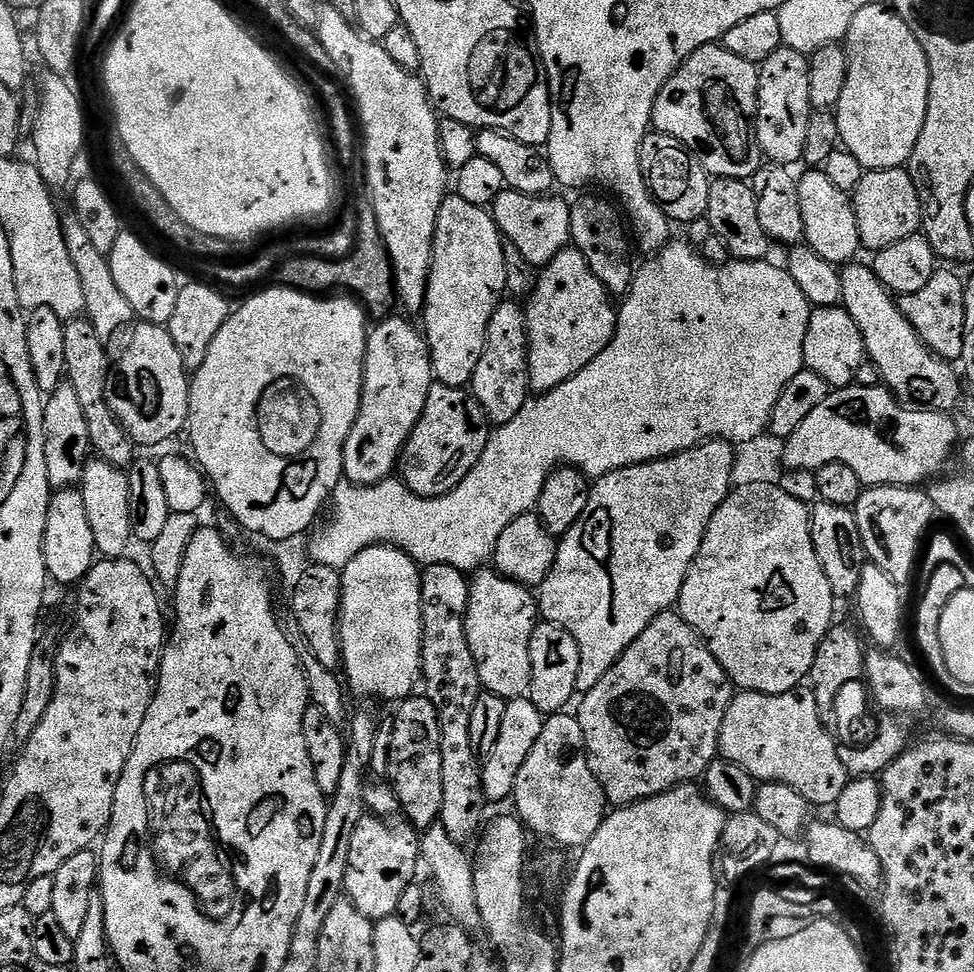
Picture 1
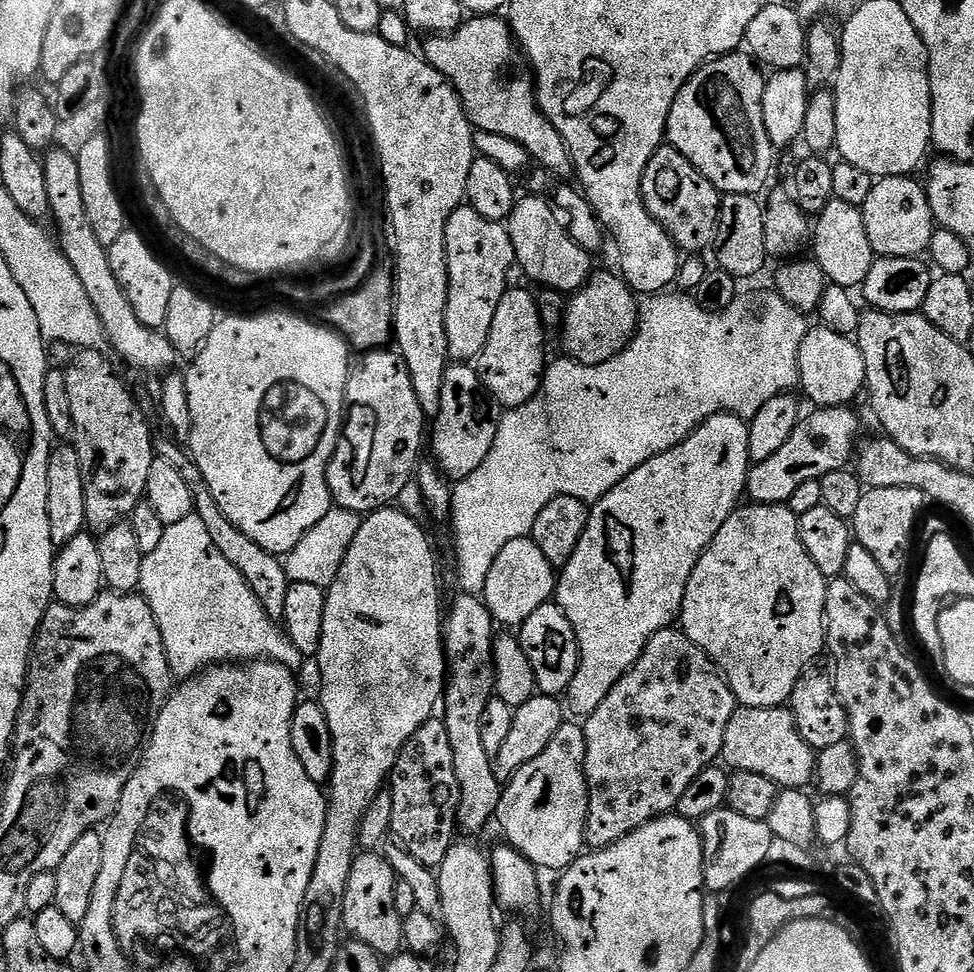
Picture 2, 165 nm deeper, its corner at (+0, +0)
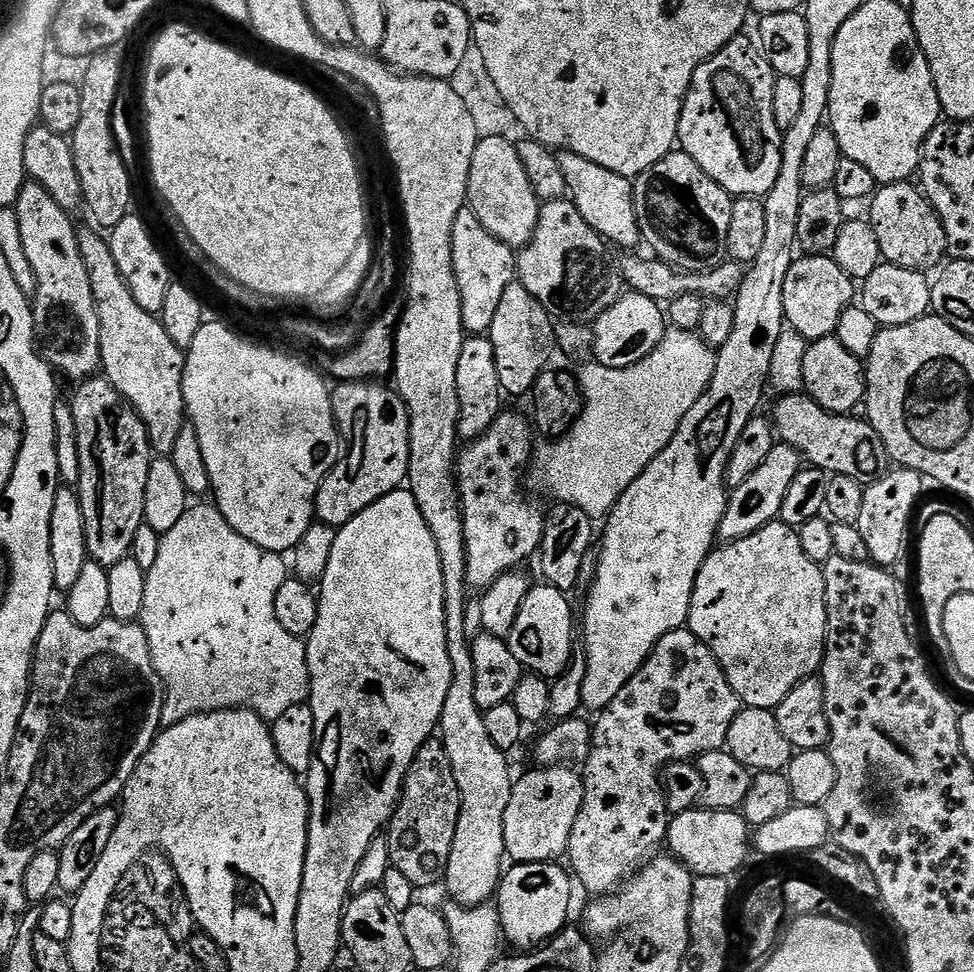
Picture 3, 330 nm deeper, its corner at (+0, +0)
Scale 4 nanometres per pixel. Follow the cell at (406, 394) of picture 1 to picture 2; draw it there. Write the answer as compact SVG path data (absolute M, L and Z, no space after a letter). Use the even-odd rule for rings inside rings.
M377 350L367 353L360 365L351 369L348 391L344 393L346 405L346 444L352 447L352 477L334 492L334 500L348 512L367 514L377 508L389 507L399 501L402 490L413 483L416 469L421 463L420 447L426 444L426 417L414 394L414 382L410 382L410 370L403 356L396 350Z

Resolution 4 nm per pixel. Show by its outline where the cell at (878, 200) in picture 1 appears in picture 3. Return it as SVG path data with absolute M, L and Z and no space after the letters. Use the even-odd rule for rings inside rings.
M905 182L877 187L870 203L870 223L874 234L878 234L880 255L887 263L903 268L929 270L928 268L932 267L935 269L945 259L948 251L946 230L932 204L915 183Z

